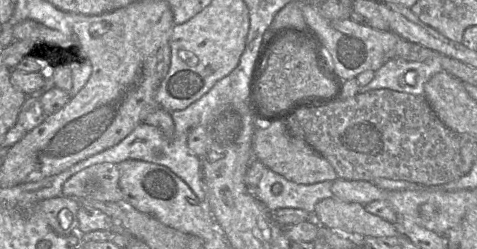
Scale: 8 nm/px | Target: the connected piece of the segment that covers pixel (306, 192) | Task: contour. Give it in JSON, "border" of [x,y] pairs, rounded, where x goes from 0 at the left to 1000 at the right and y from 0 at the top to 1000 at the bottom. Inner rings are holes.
{"border":[[[558,671],[541,747],[528,767],[564,847],[623,835],[635,839],[656,867],[662,819],[698,787],[696,731],[627,739]]]}

